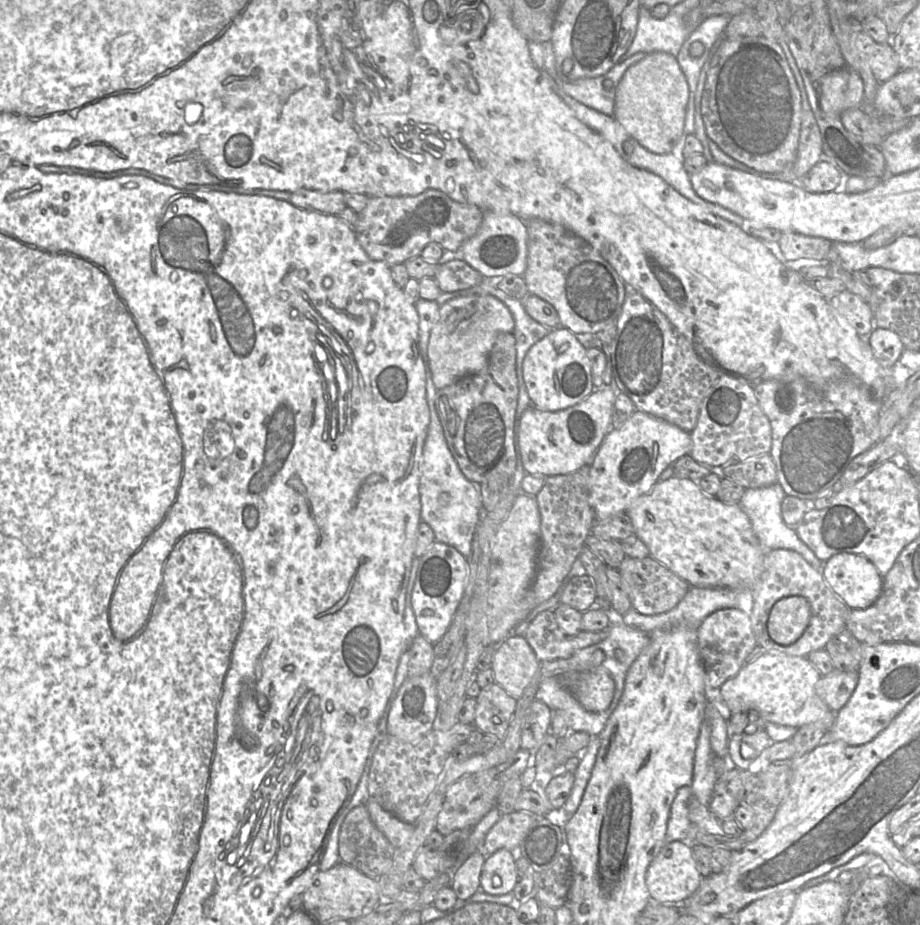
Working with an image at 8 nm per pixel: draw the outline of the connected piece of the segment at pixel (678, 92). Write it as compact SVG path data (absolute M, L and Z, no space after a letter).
M650 52L631 65L616 88L613 117L641 146L656 154L677 152L685 138L684 124L689 86L676 57Z

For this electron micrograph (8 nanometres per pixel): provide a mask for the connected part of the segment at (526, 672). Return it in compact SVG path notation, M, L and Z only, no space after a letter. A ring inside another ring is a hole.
M510 634L496 646L491 663L494 682L516 701L539 668L540 661L524 637Z

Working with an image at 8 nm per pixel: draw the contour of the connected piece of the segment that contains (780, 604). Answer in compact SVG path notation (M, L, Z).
M789 596L778 600L771 608L767 632L779 645L791 645L804 633L810 619L810 604L802 596Z

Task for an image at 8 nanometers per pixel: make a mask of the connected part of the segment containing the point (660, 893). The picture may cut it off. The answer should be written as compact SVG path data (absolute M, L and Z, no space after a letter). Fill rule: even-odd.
M682 841L666 843L652 860L646 872L646 885L652 902L682 904L699 887L702 875L696 869L692 845Z

